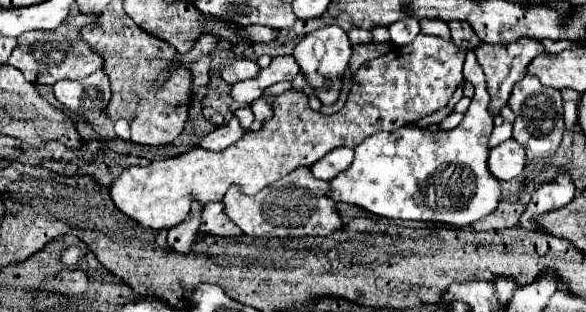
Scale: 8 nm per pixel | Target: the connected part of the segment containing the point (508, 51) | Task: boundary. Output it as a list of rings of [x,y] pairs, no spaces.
[[[517,39],[513,43],[479,43],[479,47],[475,49],[475,55],[477,55],[479,65],[485,71],[485,77],[487,77],[487,89],[491,95],[489,111],[493,115],[497,115],[499,109],[507,103],[513,85],[523,79],[525,67],[529,65],[529,61],[533,61],[541,53],[545,53],[545,47],[537,39]]]

